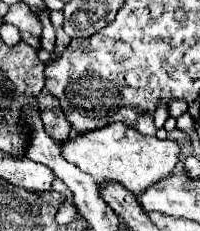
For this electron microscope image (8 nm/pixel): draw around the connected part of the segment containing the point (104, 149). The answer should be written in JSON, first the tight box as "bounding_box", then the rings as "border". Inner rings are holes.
{"bounding_box":[59,122,179,194],"border":[[[113,122],[97,130],[89,130],[59,142],[63,158],[95,180],[117,180],[133,194],[145,192],[157,180],[169,176],[179,160],[179,146],[173,140],[159,140],[157,136],[145,136],[133,126]]]}

